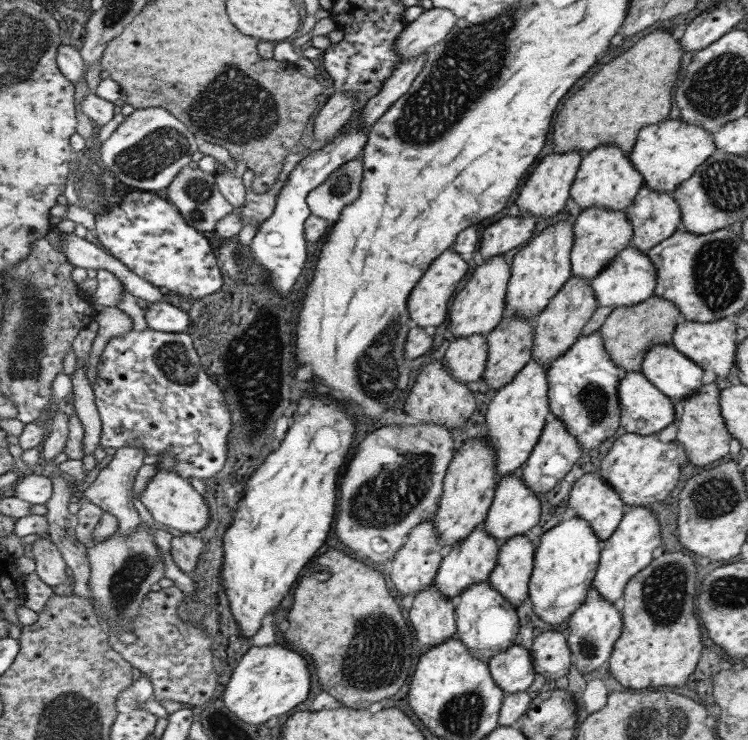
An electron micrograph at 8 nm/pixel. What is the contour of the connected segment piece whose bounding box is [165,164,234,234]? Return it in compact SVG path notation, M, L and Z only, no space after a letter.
M187 164L181 168L172 182L165 187L167 200L176 207L181 218L189 226L201 233L213 232L215 223L223 216L233 212L232 204L223 198L219 188L216 186L215 176L201 172L194 164Z

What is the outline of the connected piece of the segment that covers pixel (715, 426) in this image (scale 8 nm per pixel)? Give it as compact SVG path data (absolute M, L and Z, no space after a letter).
M715 381L709 384L702 384L693 394L675 401L675 408L679 408L679 416L675 422L676 435L674 440L684 446L684 455L688 461L695 466L711 464L729 453L729 440L731 437L726 431L723 417L720 415L718 405L718 392Z

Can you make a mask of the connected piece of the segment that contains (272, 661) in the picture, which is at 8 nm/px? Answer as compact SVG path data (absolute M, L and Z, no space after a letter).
M263 646L261 648L250 647L241 656L241 660L233 667L225 686L219 690L220 702L223 709L231 714L232 719L239 719L247 724L263 724L275 716L281 716L295 708L299 702L303 702L309 694L309 670L307 662L302 654L295 654L291 650L285 650L281 646Z

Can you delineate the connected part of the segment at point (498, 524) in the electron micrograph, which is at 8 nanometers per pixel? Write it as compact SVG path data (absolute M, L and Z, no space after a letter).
M516 468L511 474L506 474L497 480L491 504L481 525L485 528L485 533L495 538L498 543L505 542L514 535L524 535L539 522L541 512L538 496L524 485L520 479L521 475L521 469Z

